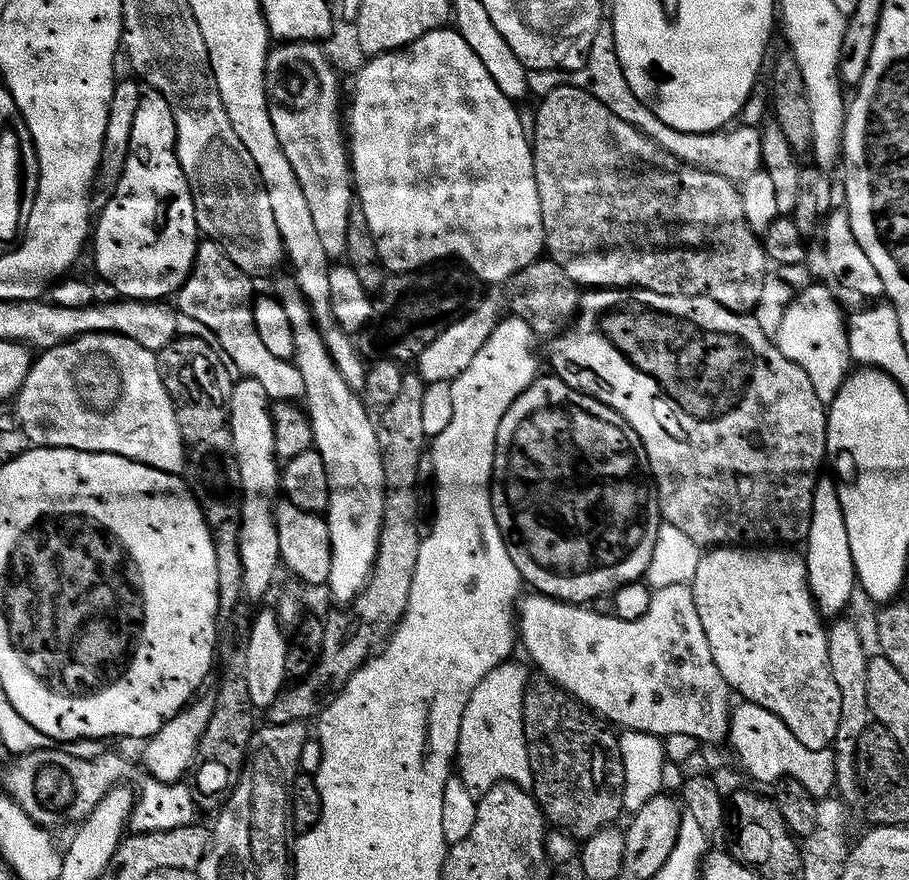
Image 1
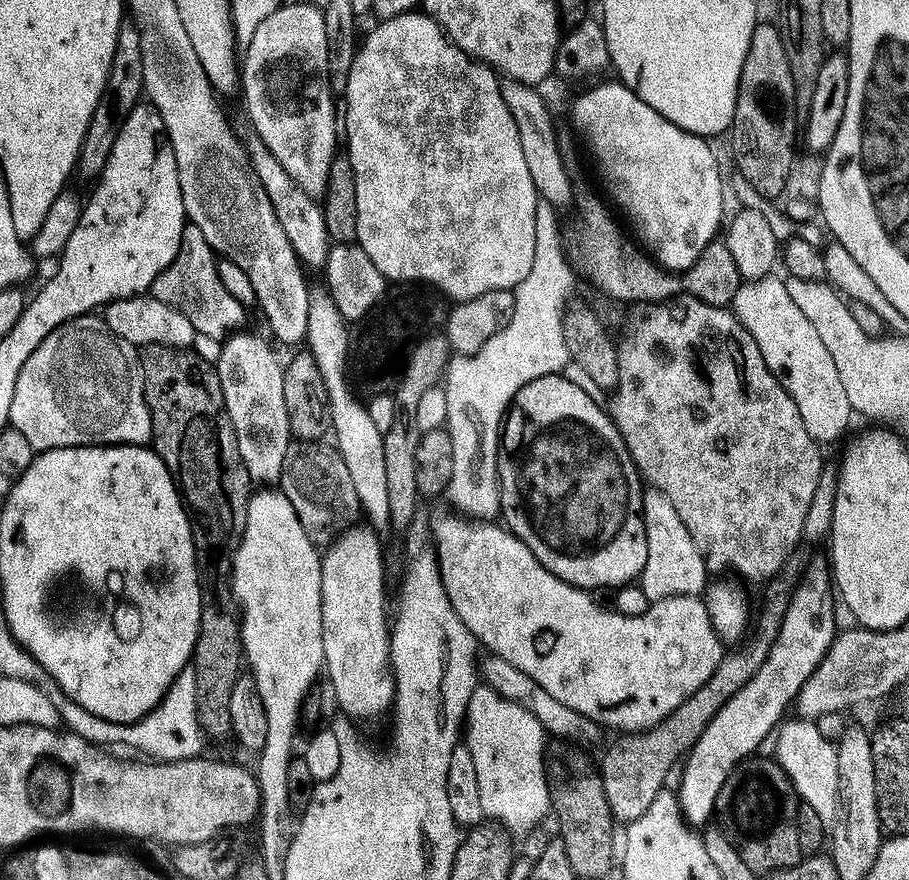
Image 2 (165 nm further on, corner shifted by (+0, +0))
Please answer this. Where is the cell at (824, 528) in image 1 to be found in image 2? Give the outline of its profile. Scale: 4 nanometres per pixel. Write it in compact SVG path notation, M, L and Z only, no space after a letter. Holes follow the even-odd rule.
M809 559L792 593L780 632L766 662L762 662L762 666L758 666L758 674L754 674L754 678L739 688L720 707L718 714L714 714L714 718L710 718L698 742L686 753L678 799L680 812L689 825L704 826L713 819L716 799L728 775L737 764L749 759L768 735L771 737L777 731L778 725L785 719L784 711L793 707L802 686L810 674L814 674L836 638L836 604L838 608L829 561Z

